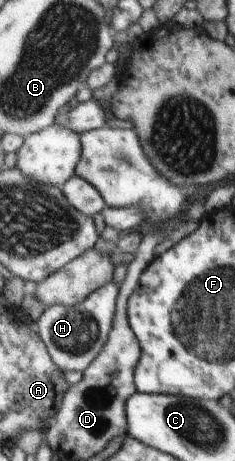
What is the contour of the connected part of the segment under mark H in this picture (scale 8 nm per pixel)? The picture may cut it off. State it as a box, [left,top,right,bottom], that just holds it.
[35,284,118,371]

